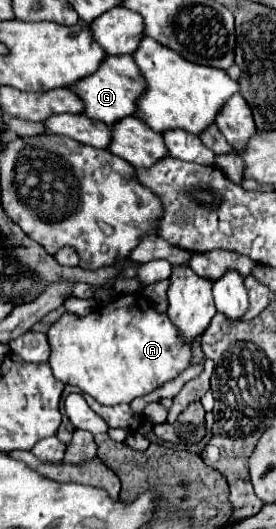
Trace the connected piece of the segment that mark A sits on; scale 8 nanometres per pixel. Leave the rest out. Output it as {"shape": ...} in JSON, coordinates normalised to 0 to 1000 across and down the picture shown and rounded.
{"shape":[[[420,565],[384,580],[355,580],[312,599],[232,592],[174,626],[188,652],[181,694],[225,724],[275,728],[370,766],[471,762],[529,747],[601,720],[645,713],[696,679],[696,656],[659,648],[623,607],[536,580],[464,577]]]}

